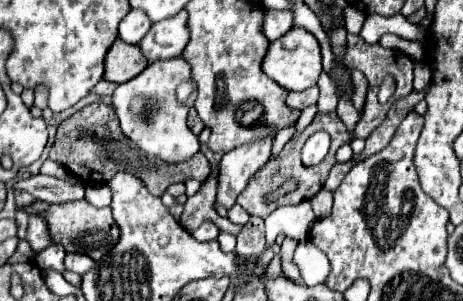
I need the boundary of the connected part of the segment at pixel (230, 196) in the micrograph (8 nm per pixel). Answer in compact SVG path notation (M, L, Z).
M272 132L272 136L264 136L264 140L254 140L252 144L244 144L224 154L220 162L216 202L220 202L226 208L236 204L236 198L246 188L248 180L256 174L256 170L262 164L268 162L274 138L276 132Z

